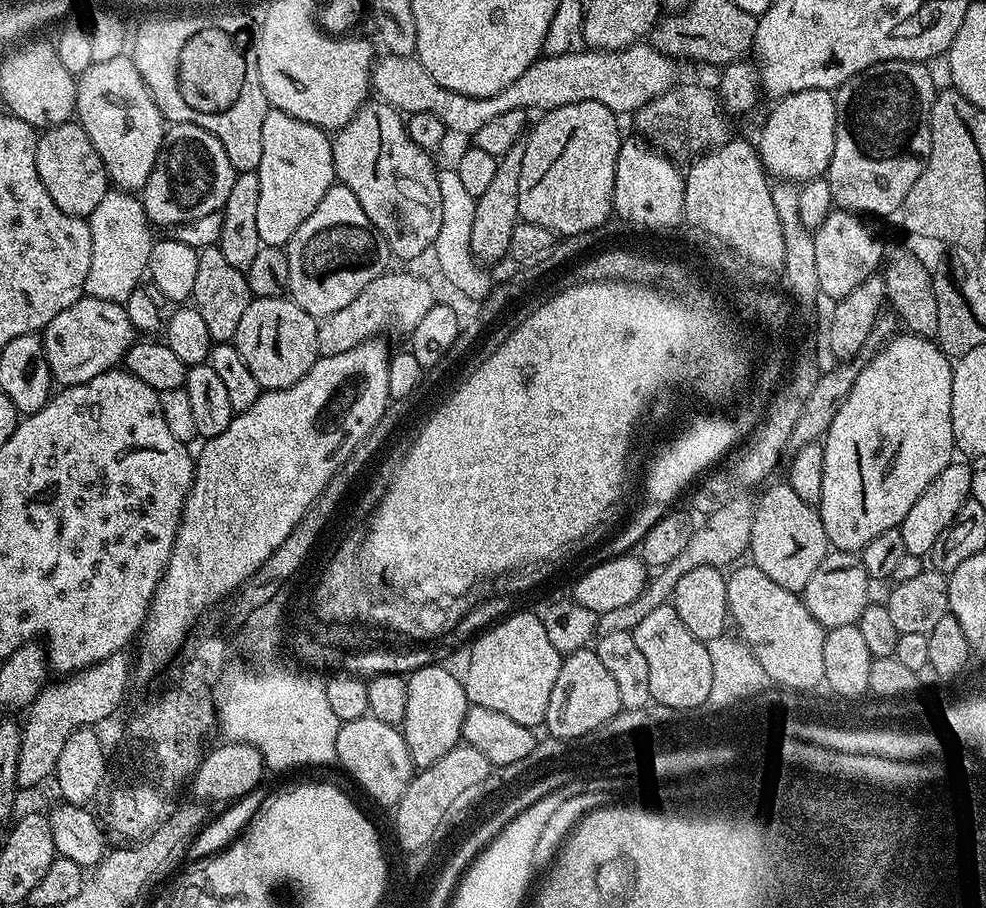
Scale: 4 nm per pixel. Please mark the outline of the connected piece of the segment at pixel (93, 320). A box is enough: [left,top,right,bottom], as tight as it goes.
[42,294,138,388]

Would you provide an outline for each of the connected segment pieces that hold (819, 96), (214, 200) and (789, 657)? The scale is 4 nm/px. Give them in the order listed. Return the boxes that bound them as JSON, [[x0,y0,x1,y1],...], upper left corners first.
[[758,90,835,182],[142,124,236,226],[728,563,826,694]]

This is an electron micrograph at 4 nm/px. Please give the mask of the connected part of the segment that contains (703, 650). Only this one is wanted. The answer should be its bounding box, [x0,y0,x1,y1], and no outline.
[632,603,713,710]

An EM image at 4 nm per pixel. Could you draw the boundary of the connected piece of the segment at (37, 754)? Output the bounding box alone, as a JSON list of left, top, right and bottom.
[16,651,134,789]

